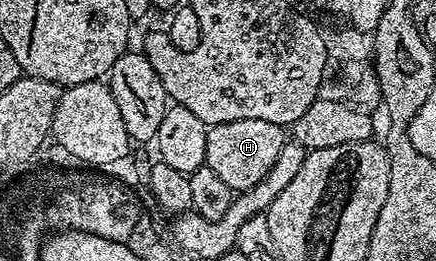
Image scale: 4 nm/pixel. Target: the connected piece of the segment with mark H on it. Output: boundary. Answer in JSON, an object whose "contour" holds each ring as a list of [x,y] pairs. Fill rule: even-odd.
{"contour":[[[237,119],[235,122],[212,125],[205,139],[205,164],[213,167],[213,172],[224,183],[229,183],[231,190],[246,191],[261,183],[261,179],[269,175],[273,163],[277,163],[277,155],[281,155],[285,140],[283,133],[284,126],[260,119]]]}

